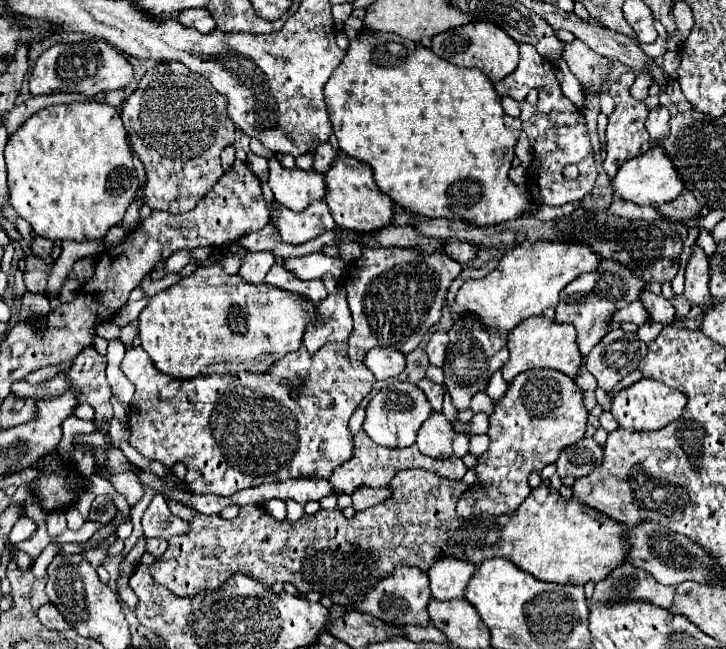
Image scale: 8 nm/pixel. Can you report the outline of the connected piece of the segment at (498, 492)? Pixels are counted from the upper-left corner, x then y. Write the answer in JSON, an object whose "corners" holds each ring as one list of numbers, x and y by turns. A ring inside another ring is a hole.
{"corners":[[532,369,520,373,510,383,506,397,496,403,496,409,490,415,490,447,484,455,480,455,478,465,474,467,482,487,466,491,460,497,458,515,468,519,482,513,514,513,532,491,532,487,528,485,530,473,554,463,556,455,564,447,584,437,588,409,584,407,582,395,584,393,574,383,574,379,560,371]]}

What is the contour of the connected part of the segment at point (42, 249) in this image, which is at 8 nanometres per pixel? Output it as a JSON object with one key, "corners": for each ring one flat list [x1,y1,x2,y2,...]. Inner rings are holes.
{"corners":[[32,233,32,251,36,253,36,255,40,255,48,265,52,265,54,261,52,261,52,257,50,257,50,253,52,253,52,247,54,247,54,243,52,241,48,241,48,239,44,239,44,237,40,237,40,235,36,235,36,233]]}

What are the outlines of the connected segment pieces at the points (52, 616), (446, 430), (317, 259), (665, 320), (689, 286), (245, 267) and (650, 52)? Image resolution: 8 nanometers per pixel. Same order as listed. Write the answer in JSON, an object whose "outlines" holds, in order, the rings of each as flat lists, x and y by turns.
{"outlines":[[[50,603,42,605,36,615,38,615,38,621,40,621,44,627,48,627,48,629,56,629,56,631,66,631,66,629,70,629,70,625,64,623,64,617,62,617,62,615,56,611,56,607,52,607]],[[432,413,432,419,428,419,428,423,420,429,416,445,428,457,448,459,452,457,452,439,454,431,448,419,442,413]],[[310,253,306,257,296,259,284,259,282,267,290,273,294,273,298,279,312,281,320,279,324,273,332,273,336,281,340,281,346,273,346,263,338,257,328,257,324,253]],[[646,289,644,295,640,295,640,301,648,309,652,321,662,323,662,325,672,325,676,321,676,309,674,309,674,305,668,299,664,299,662,295,654,295,654,293,650,293]],[[694,243,692,255,686,263,686,289,684,297,688,301,694,301,698,305,710,303,710,291,708,291,708,257,706,253]],[[260,251,260,253,252,253,252,255,246,255,242,259,242,265,240,265,240,271,238,275,244,277,248,283,252,285,260,285,268,273,268,269,276,263,276,257,274,253,270,251]],[[658,36,657,42,651,44,639,44,642,51,652,59,657,57,663,57,667,50,667,41,661,36]]]}

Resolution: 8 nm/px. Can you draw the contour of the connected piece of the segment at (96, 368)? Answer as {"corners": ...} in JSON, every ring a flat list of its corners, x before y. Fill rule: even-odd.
{"corners":[[86,347,86,349,76,357,74,365,72,365,66,373,56,375,56,377,52,377,52,379,48,379,48,381,36,383,36,385,28,385,26,381,20,381,20,383,16,383,16,387,12,387,12,391,14,391,16,395,30,395,32,399,36,399,36,395,40,395,40,391,52,391,52,395,56,395,56,391,64,391,64,387,72,387,72,389,76,389,76,393,80,395,80,403,88,403,88,405,94,407,94,411,96,411,94,423,96,423,98,427,102,427,102,429,108,429,108,423,106,423,106,421,112,419,112,405,110,405,110,395,112,395,112,393,110,393,110,385,108,385,108,381,106,381,104,369,106,369,106,357,102,357,94,347]]}

